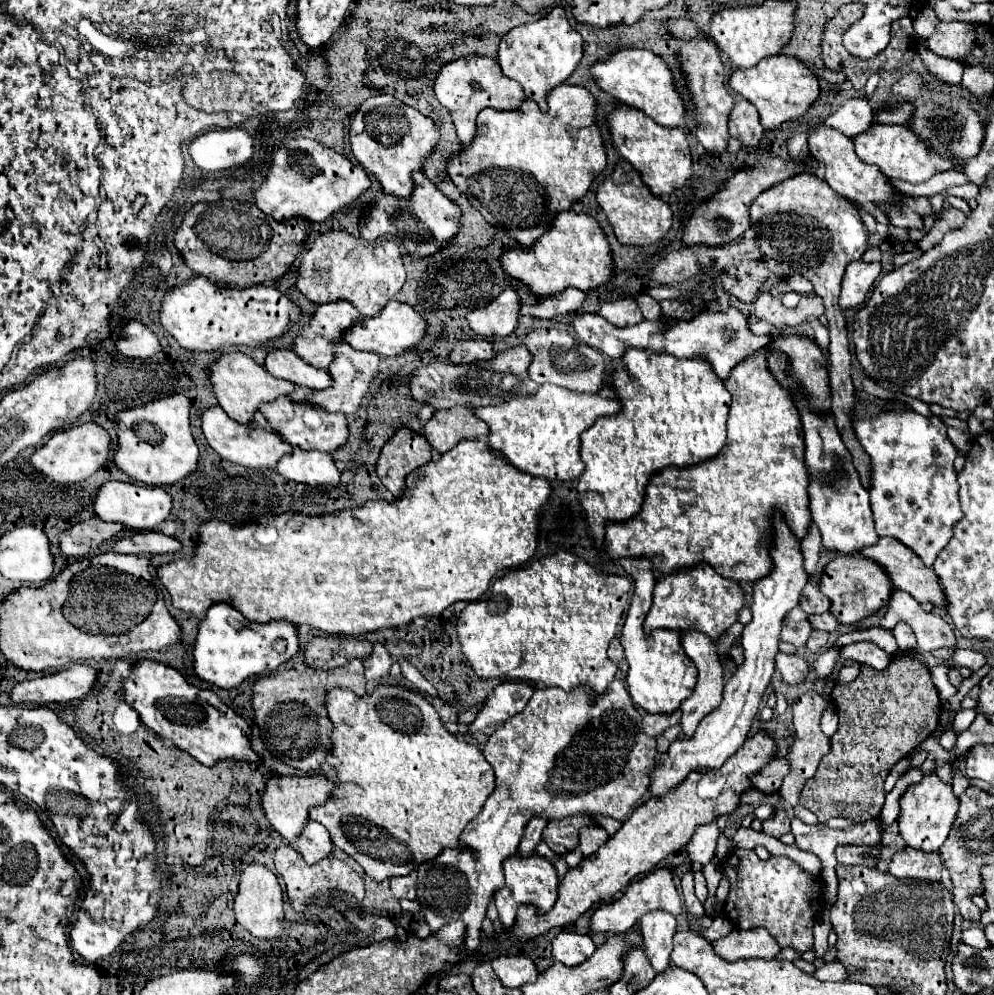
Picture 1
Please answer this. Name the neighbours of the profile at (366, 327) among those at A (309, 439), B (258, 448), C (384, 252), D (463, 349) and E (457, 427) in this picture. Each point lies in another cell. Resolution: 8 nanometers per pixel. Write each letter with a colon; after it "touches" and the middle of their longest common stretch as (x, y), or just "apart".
A: apart
B: apart
C: touches (381, 311)
D: apart
E: apart

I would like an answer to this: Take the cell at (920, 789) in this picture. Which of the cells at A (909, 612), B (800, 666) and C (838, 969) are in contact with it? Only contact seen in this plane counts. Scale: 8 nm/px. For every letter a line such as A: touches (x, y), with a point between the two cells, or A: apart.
A: apart
B: apart
C: apart

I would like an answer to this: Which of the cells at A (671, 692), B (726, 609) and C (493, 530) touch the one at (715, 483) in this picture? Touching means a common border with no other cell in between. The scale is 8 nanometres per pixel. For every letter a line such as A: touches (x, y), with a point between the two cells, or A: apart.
A: touches (638, 556)
B: touches (705, 564)
C: apart

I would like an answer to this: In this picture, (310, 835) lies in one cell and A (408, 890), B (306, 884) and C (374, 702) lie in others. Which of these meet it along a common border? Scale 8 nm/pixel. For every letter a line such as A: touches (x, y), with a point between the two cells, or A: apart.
A: apart
B: touches (307, 861)
C: touches (325, 828)

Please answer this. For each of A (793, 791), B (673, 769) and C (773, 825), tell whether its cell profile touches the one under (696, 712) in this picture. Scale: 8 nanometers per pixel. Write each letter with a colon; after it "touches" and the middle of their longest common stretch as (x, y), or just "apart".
A: apart
B: touches (706, 714)
C: apart

